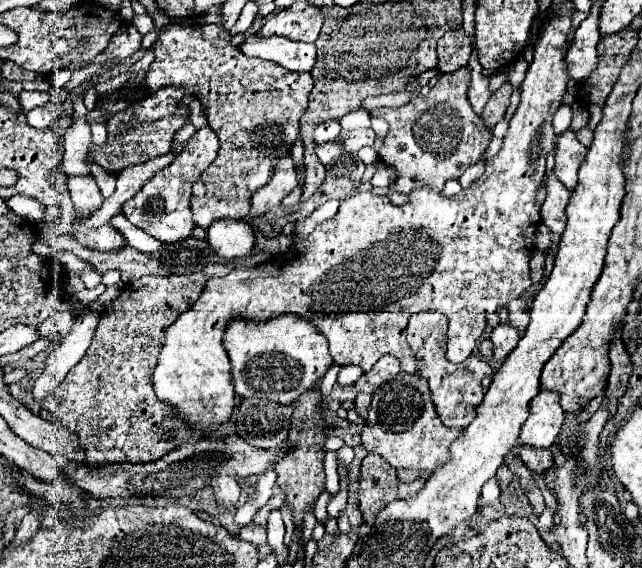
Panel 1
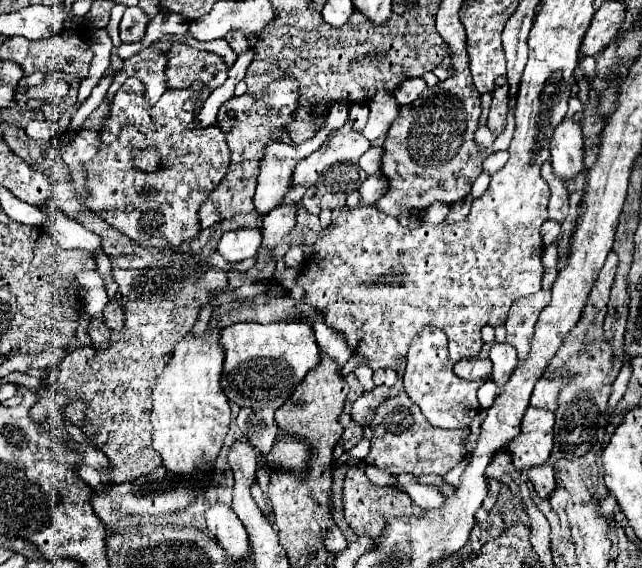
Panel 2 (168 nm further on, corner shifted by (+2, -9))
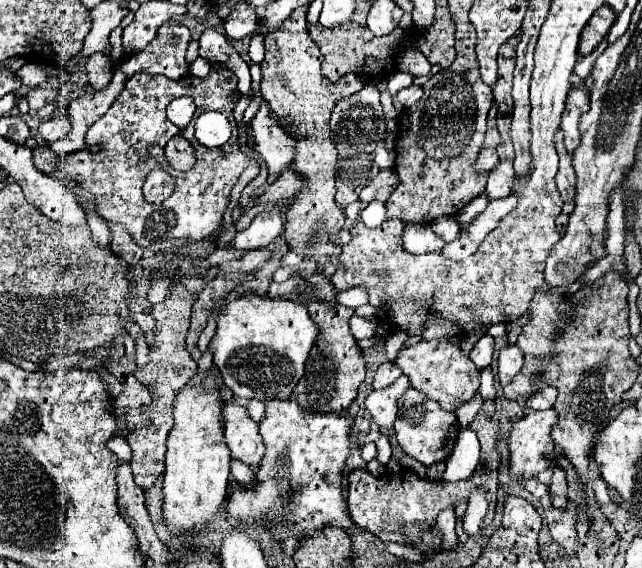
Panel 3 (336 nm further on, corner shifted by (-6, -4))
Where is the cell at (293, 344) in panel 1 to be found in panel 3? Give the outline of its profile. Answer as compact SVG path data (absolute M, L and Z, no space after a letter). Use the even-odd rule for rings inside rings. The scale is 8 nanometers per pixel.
M246 293L226 306L216 318L216 334L210 340L214 364L224 384L234 396L270 400L290 398L294 386L304 374L304 364L318 328L314 326L304 304L288 298L268 298Z

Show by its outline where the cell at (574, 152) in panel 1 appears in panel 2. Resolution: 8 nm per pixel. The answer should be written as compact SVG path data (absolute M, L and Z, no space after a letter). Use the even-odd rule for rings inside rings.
M574 119L562 121L552 137L552 167L556 177L564 183L572 181L580 171L584 171L584 151L582 151L582 129Z

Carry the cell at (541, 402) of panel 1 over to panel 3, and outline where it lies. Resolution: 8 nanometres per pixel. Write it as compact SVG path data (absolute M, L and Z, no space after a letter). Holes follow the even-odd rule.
M554 408L542 412L528 412L524 418L512 424L508 448L510 448L510 476L536 478L544 472L554 458L554 440L550 436L556 422Z

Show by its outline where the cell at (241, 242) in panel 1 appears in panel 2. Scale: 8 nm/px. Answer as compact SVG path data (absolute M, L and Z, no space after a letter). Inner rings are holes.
M236 229L226 231L218 243L218 253L228 263L238 263L248 257L254 257L262 243L260 229Z

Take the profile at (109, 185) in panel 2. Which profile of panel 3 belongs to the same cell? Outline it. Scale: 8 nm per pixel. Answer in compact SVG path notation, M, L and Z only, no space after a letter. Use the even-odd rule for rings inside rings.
M224 66L212 68L206 78L188 74L180 80L170 80L160 74L134 74L126 82L108 114L86 132L86 148L60 156L58 166L94 196L100 218L122 224L136 244L160 252L204 240L222 228L222 216L228 208L230 192L250 162L246 156L244 164L244 152L238 146L238 125L232 116L236 102L230 98L234 92L238 92L238 78ZM180 96L190 96L194 102L198 102L196 118L206 110L222 112L230 120L230 140L220 148L206 148L194 138L194 120L184 130L170 124L166 118L166 106ZM174 136L184 136L194 146L196 164L188 172L174 170L164 156L164 146ZM94 144L102 144L98 154L90 152L90 146ZM154 168L166 170L174 180L174 194L160 204L146 202L142 194L142 184Z

